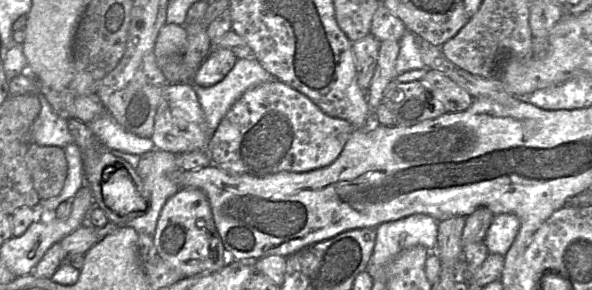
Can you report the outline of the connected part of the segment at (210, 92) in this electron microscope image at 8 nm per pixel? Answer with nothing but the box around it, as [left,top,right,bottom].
[195,59,273,135]

